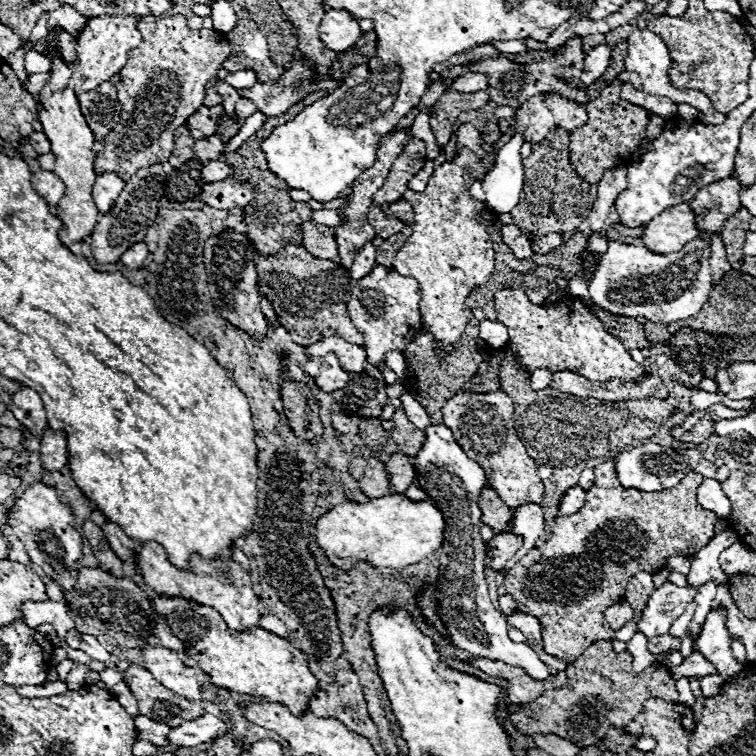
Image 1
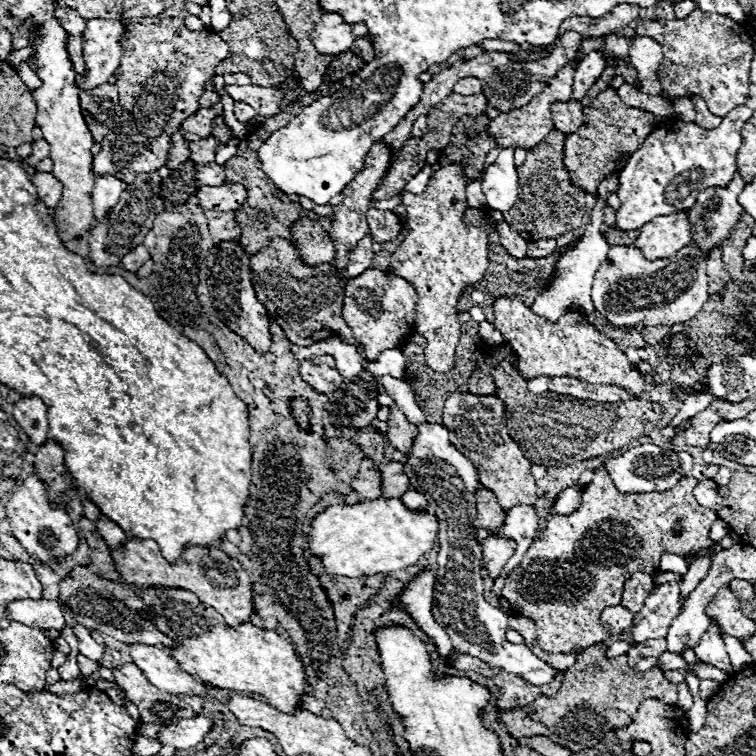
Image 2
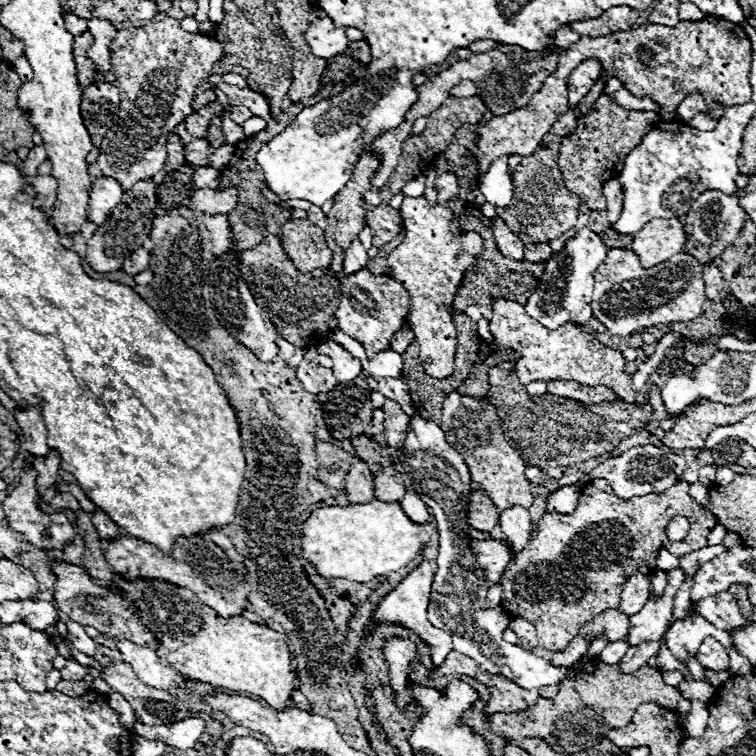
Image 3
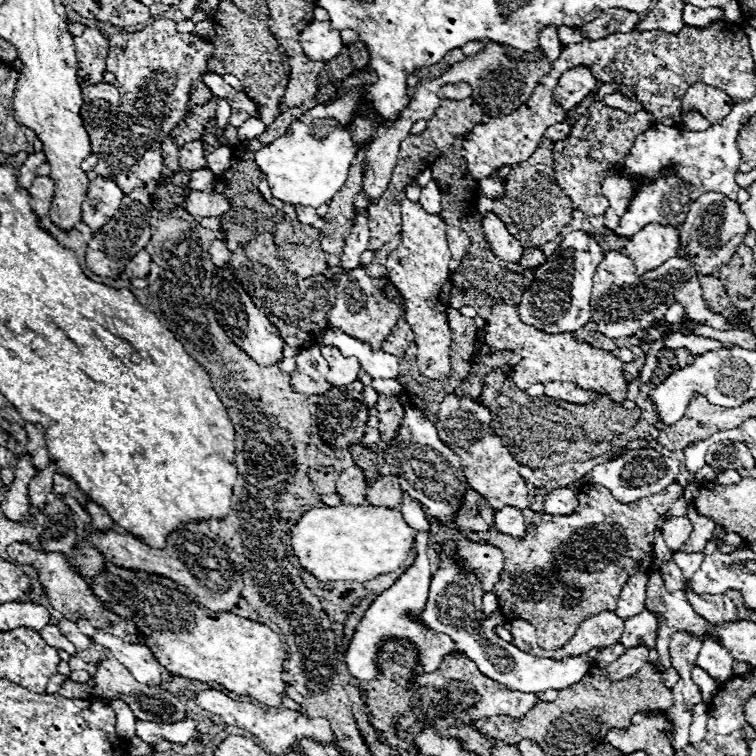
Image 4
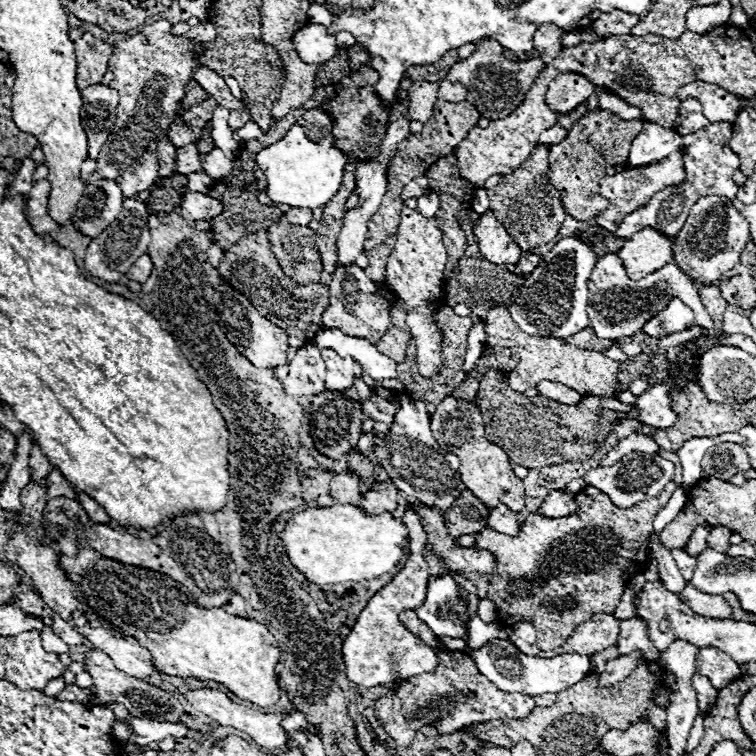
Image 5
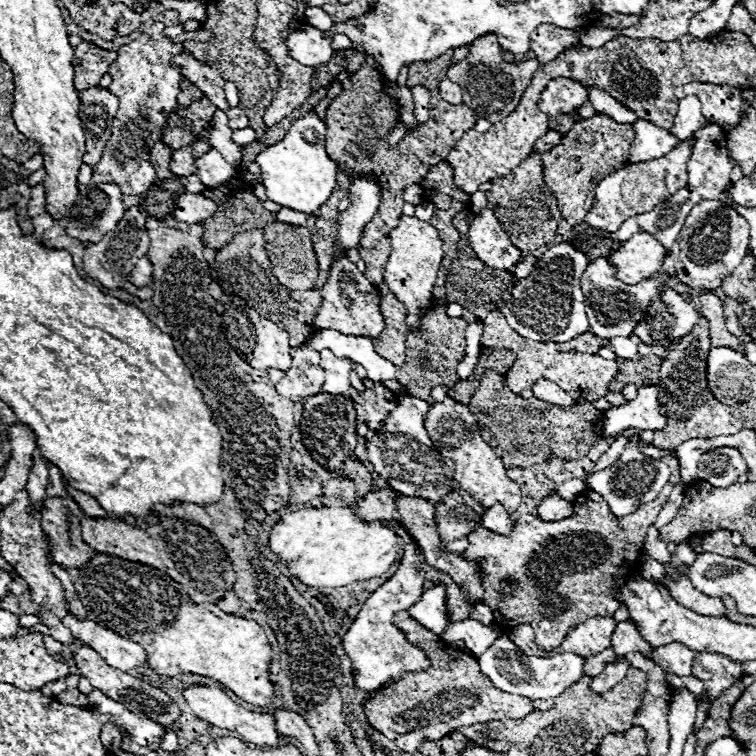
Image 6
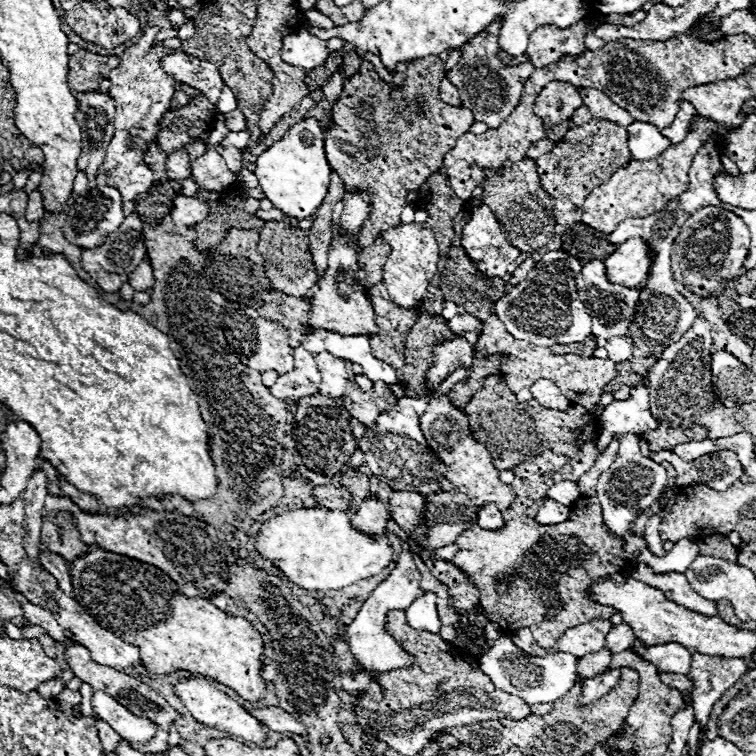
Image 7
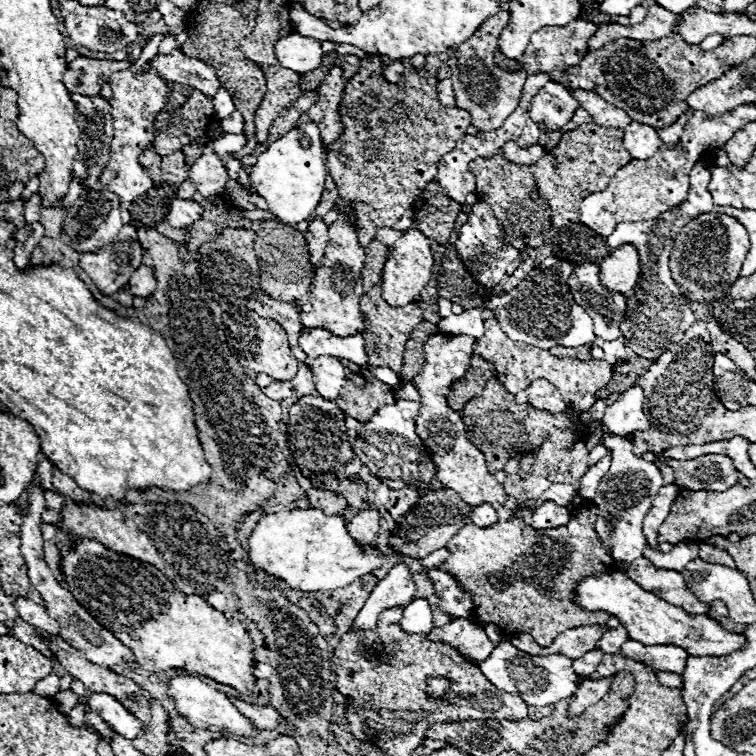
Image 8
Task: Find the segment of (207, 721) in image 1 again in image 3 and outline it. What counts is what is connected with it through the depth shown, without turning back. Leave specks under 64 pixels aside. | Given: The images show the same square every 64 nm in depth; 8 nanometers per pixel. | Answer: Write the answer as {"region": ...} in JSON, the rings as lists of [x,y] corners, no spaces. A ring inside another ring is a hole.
{"region":[[[186,718],[168,726],[148,726],[142,722],[134,722],[134,732],[148,740],[160,740],[178,750],[188,750],[194,746],[194,742],[198,742],[204,732],[204,726],[206,722],[202,718]]]}

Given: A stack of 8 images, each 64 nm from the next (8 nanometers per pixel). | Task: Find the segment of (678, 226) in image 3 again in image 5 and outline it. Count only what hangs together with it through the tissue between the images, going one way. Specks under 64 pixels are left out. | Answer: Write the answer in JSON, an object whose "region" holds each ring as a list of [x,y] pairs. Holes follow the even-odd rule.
{"region":[[[642,228],[624,242],[618,254],[628,270],[628,276],[632,280],[640,280],[646,274],[656,272],[674,258],[672,246],[674,238],[664,236],[654,228]]]}

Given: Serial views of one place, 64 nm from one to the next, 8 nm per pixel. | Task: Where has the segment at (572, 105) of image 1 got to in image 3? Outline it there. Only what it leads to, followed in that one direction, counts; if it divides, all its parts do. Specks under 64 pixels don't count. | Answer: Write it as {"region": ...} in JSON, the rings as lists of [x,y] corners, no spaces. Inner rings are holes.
{"region":[[[568,106],[566,112],[562,116],[558,116],[558,120],[552,124],[550,132],[558,134],[558,136],[568,136],[568,134],[572,134],[576,130],[576,124],[578,124],[578,118],[574,114],[574,108]]]}

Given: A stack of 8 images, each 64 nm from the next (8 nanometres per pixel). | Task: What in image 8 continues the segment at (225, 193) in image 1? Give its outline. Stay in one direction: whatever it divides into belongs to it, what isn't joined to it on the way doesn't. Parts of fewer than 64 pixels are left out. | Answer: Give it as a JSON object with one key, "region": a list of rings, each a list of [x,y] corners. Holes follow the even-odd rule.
{"region":[[[174,198],[168,208],[168,222],[174,228],[186,228],[186,226],[198,222],[202,218],[202,214],[204,214],[204,208],[198,202]]]}

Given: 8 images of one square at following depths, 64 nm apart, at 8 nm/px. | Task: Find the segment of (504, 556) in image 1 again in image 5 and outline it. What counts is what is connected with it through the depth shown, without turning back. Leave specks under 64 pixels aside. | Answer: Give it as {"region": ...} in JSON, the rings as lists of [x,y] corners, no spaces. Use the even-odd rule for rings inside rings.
{"region":[[[412,504],[412,508],[420,514],[422,518],[422,524],[428,532],[428,542],[426,542],[426,548],[432,550],[436,556],[440,556],[440,560],[444,562],[444,566],[456,574],[464,574],[466,578],[474,580],[476,584],[476,590],[478,590],[478,596],[484,598],[486,592],[488,592],[488,584],[490,584],[490,576],[494,572],[494,566],[496,566],[496,558],[492,556],[492,552],[488,550],[476,550],[476,548],[464,548],[464,546],[458,546],[458,538],[452,540],[452,536],[448,536],[448,528],[444,524],[444,518],[442,514],[436,510],[436,508],[428,508],[424,504]]]}

